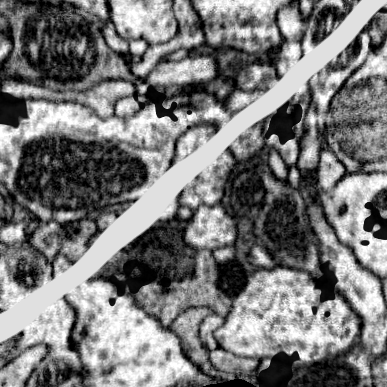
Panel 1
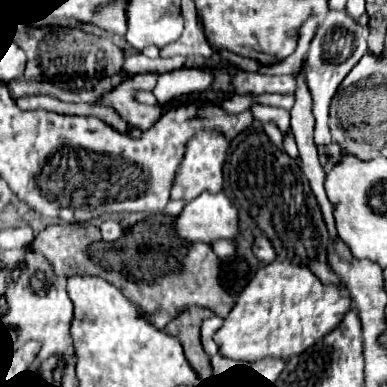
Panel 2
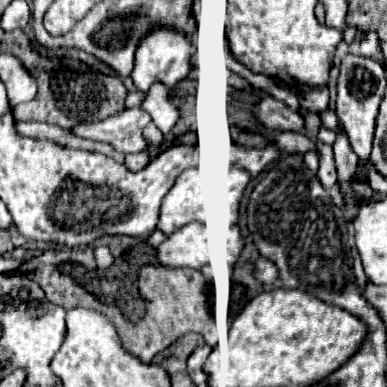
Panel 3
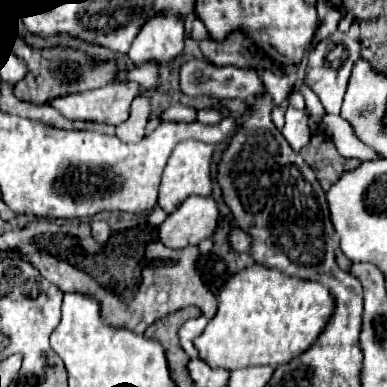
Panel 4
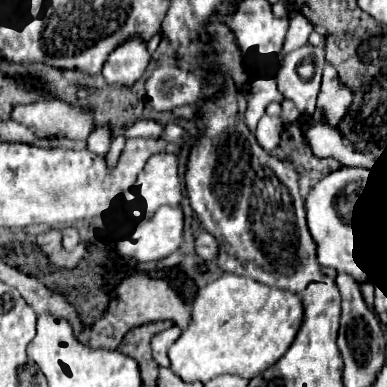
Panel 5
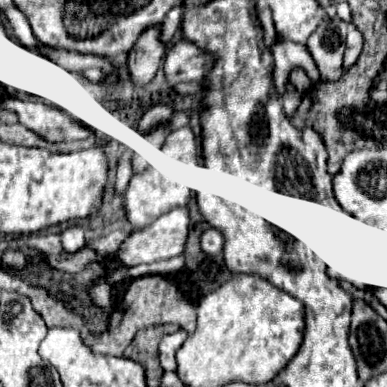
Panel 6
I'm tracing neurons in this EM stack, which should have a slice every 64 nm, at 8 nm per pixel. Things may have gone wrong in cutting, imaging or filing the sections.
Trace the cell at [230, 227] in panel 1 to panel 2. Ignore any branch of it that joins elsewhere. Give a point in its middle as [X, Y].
[209, 217]

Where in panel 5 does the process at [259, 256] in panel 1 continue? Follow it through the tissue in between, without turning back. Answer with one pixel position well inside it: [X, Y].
[206, 247]

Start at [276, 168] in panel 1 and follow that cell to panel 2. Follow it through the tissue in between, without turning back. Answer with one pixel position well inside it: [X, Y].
[271, 130]

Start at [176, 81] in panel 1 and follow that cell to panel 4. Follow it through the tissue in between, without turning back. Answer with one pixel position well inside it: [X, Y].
[146, 75]

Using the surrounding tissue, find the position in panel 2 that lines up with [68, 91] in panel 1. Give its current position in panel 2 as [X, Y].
[85, 102]

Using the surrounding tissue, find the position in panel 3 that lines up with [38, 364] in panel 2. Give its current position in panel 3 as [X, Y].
[35, 386]

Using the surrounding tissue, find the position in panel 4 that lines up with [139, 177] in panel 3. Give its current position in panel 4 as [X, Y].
[137, 149]

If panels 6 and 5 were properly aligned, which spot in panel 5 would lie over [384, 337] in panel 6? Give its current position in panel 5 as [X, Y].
[373, 335]

